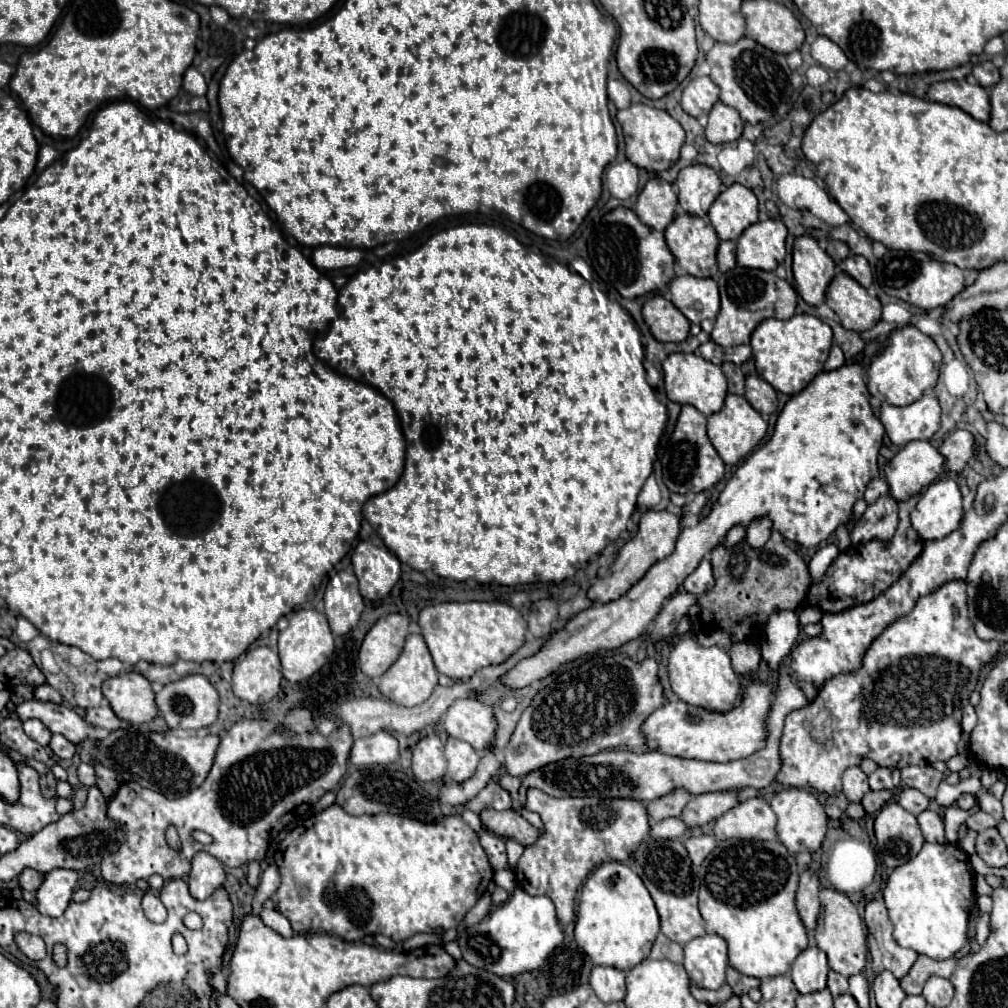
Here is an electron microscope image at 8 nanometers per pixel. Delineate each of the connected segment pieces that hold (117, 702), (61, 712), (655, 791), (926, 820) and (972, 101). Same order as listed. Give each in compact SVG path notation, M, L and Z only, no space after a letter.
M137 671L109 677L103 683L103 695L111 703L115 715L133 725L149 723L159 713L149 679Z
M31 699L17 707L17 715L21 721L39 719L51 729L51 733L61 733L71 743L81 743L89 735L89 725L83 721L83 717L79 717L71 707L65 705Z
M779 673L779 689L775 693L773 705L769 709L769 715L765 719L767 739L765 747L755 751L753 755L737 761L729 761L725 765L721 763L707 763L707 761L695 761L695 759L681 759L663 755L659 751L647 751L635 755L633 751L623 749L609 749L599 751L591 757L579 757L579 759L565 759L559 763L551 763L547 767L541 767L539 771L533 771L531 775L523 777L523 785L519 789L519 795L525 797L525 791L529 787L541 789L551 797L603 797L603 799L635 799L635 801L655 801L659 797L669 795L675 789L685 789L689 795L703 795L703 793L717 793L717 791L739 791L747 787L765 789L777 775L781 763L779 763L779 739L783 731L783 721L787 713L791 713L795 707L803 707L807 703L803 691L793 683L793 679L787 673Z
M925 809L923 813L917 815L917 823L929 843L943 843L945 841L945 829L943 829L943 819L939 813Z
M965 79L963 81L933 83L927 91L927 97L935 103L959 107L977 121L989 123L989 119L991 119L989 93L981 85L971 85Z

